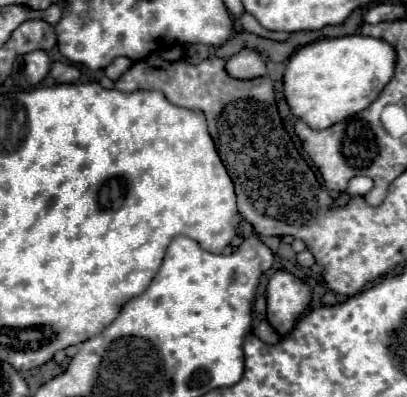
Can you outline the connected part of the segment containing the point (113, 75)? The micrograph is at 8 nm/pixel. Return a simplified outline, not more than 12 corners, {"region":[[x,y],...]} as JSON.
{"region":[[116,58],[104,68],[112,82],[116,82],[130,66],[130,58]]}

